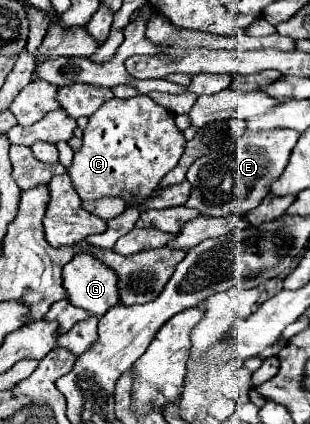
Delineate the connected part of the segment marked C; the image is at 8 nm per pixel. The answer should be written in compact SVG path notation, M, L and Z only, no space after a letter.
M144 94L106 102L90 116L82 140L84 144L74 154L74 162L68 170L80 198L92 202L116 196L128 206L140 204L158 188L164 174L180 162L186 146L186 138L182 130L178 130L174 114Z

